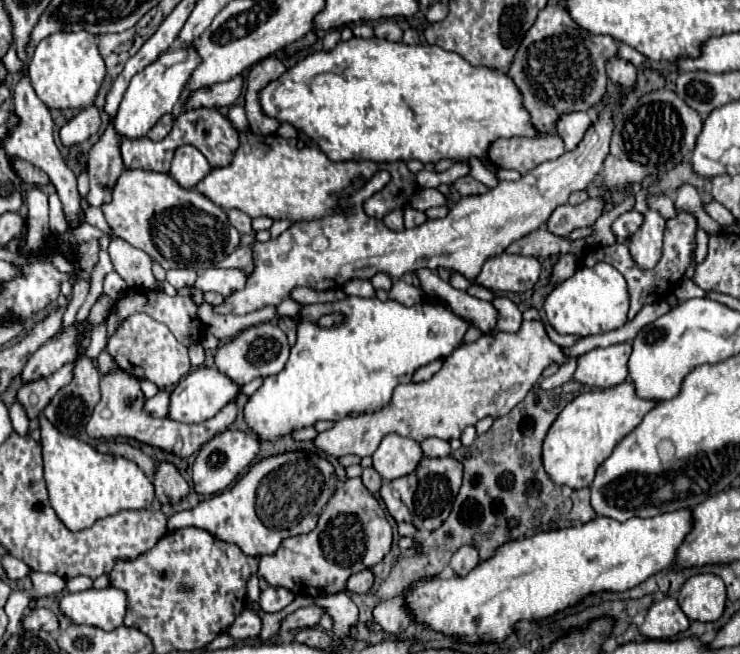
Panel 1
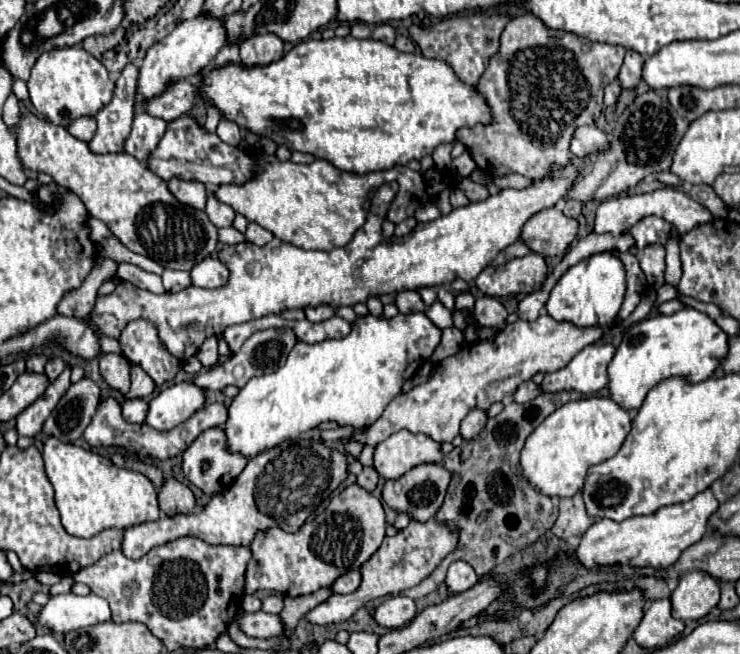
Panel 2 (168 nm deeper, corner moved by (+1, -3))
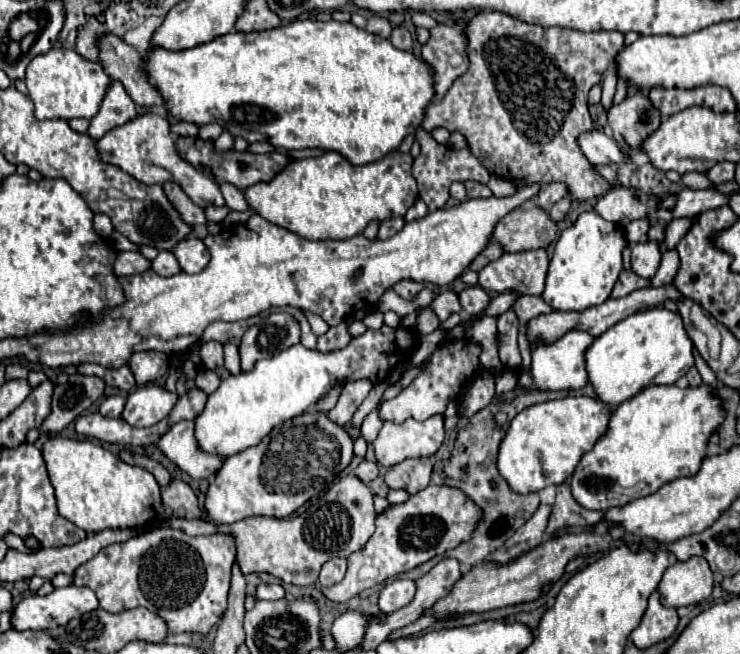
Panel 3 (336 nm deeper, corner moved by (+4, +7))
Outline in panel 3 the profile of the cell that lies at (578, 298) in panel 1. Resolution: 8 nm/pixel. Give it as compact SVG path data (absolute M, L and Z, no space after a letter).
M582 212L578 220L562 230L554 246L554 256L546 274L546 290L542 298L554 310L576 310L582 312L590 306L602 304L622 272L622 252L628 246L624 238L624 228L606 222L598 212Z

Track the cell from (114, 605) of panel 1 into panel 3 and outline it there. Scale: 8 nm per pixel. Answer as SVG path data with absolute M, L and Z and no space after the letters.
M74 584L66 586L66 588L56 588L52 594L46 596L38 596L32 594L24 600L20 600L20 604L12 610L12 628L14 630L48 630L48 628L58 628L58 626L66 626L72 618L92 612L98 608L98 598L90 588L78 588Z

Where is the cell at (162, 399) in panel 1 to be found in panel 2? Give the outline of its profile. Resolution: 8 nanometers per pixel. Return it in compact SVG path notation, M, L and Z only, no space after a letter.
M125 400L123 404L123 416L125 420L133 422L133 424L143 424L145 418L147 418L147 410L149 410L149 400Z

